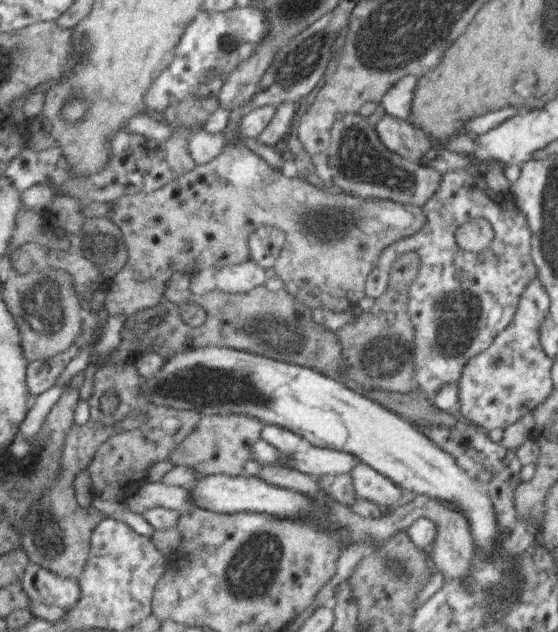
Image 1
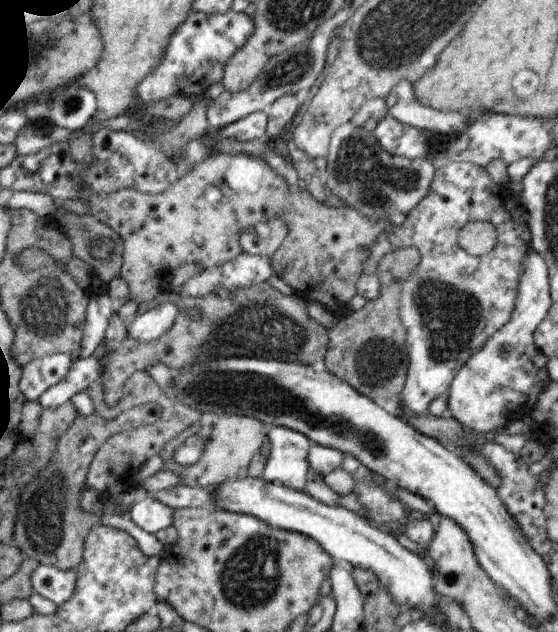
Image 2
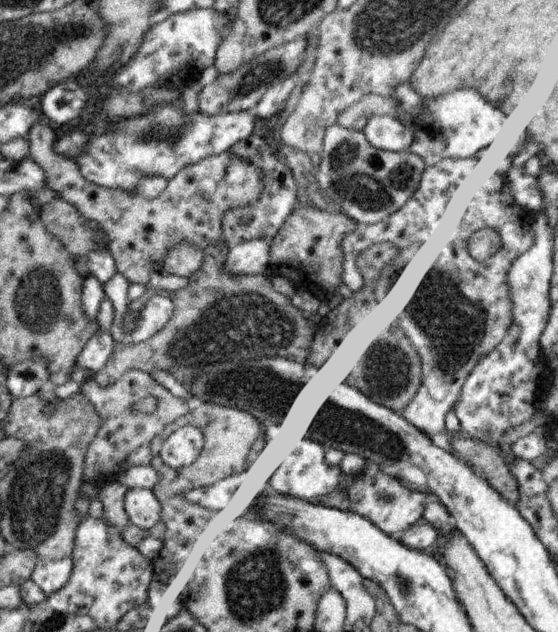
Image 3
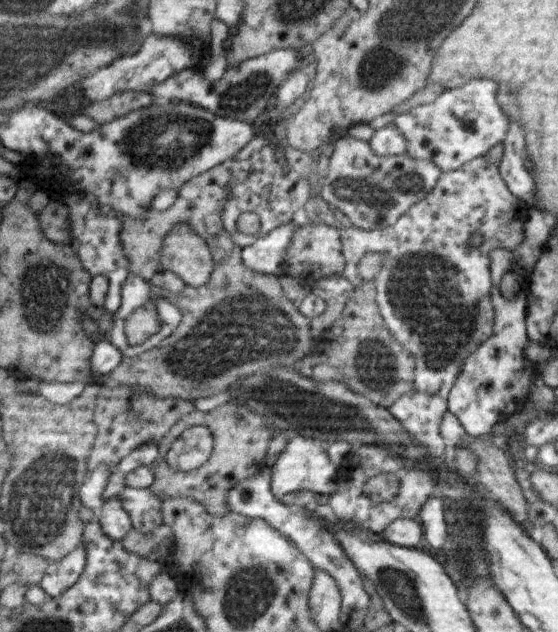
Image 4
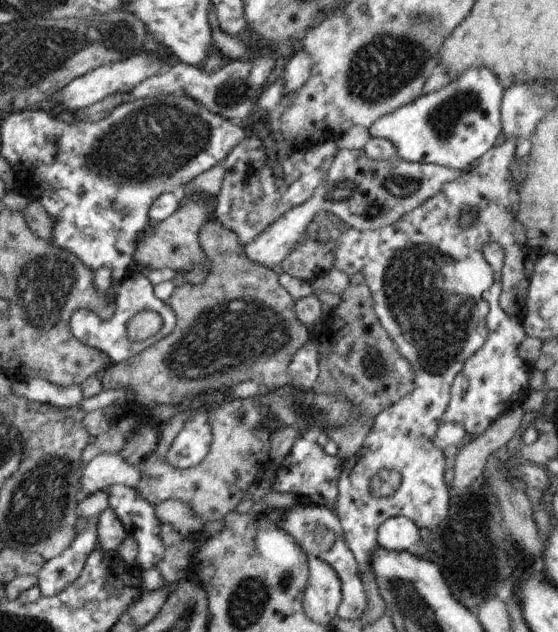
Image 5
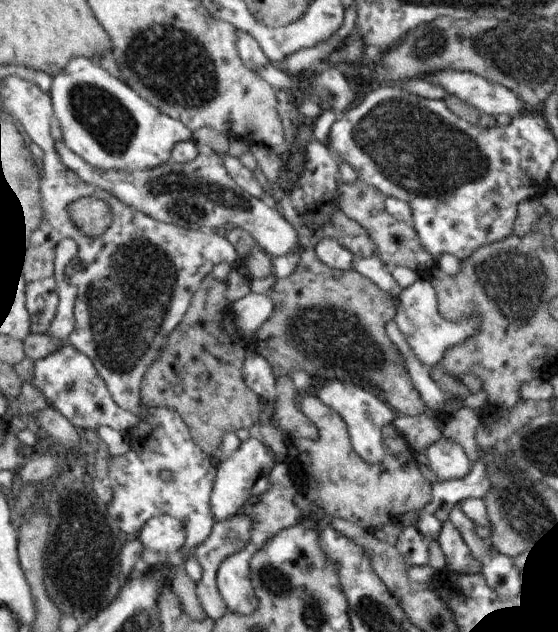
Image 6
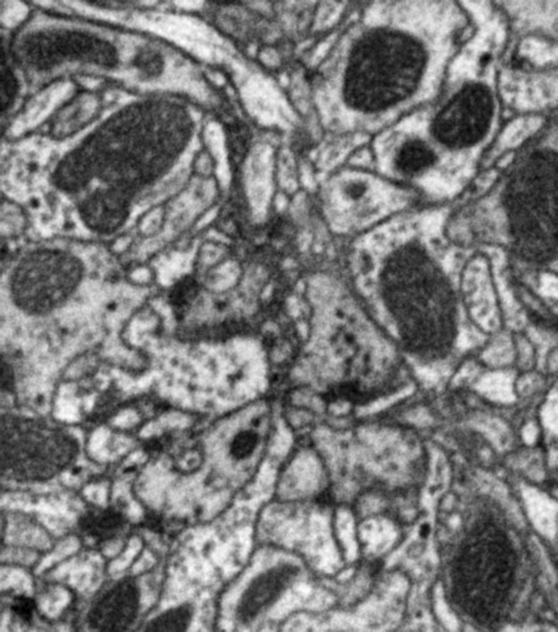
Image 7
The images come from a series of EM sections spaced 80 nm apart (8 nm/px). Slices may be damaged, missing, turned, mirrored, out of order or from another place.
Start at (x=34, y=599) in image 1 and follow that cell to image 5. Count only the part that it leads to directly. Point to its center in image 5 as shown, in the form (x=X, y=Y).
(x=58, y=573)

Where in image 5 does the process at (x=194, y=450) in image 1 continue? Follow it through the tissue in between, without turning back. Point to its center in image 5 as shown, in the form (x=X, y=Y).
(x=238, y=451)

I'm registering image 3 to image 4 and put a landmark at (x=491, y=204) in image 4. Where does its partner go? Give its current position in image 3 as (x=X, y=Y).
(x=498, y=208)

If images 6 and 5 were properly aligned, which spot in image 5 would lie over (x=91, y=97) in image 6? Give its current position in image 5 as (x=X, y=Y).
(x=466, y=97)

